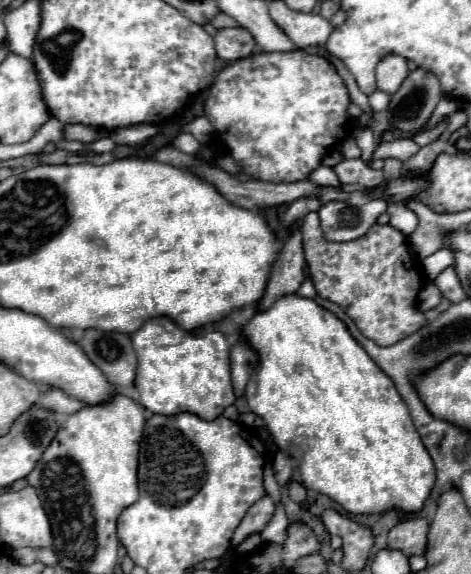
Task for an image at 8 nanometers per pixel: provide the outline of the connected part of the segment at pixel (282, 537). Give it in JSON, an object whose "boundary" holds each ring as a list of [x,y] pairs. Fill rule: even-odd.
{"boundary":[[[278,504],[276,506],[276,514],[272,516],[270,524],[264,528],[264,532],[260,534],[264,544],[274,544],[274,546],[284,546],[288,536],[288,518],[284,514],[284,508]]]}

